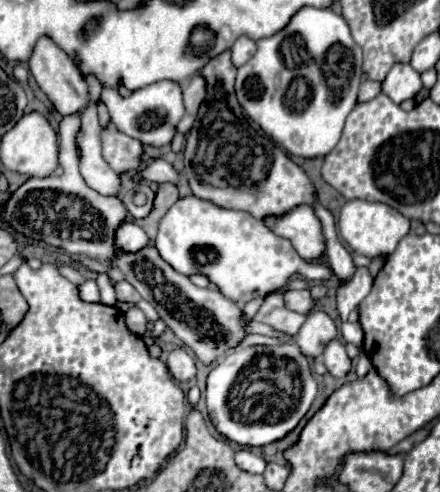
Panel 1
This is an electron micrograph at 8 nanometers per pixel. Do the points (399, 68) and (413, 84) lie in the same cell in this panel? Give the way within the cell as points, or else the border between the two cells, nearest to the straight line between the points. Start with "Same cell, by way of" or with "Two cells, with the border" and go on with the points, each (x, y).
Same cell, by way of (400, 77)

